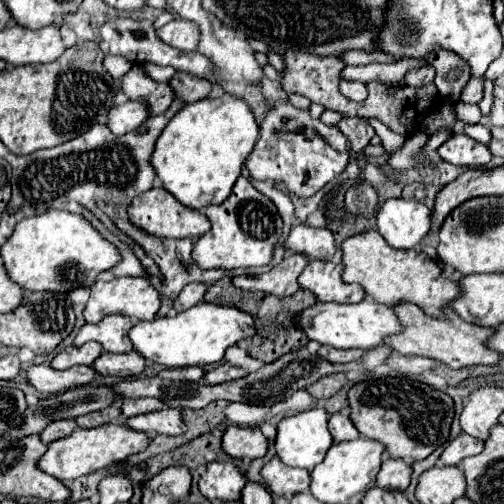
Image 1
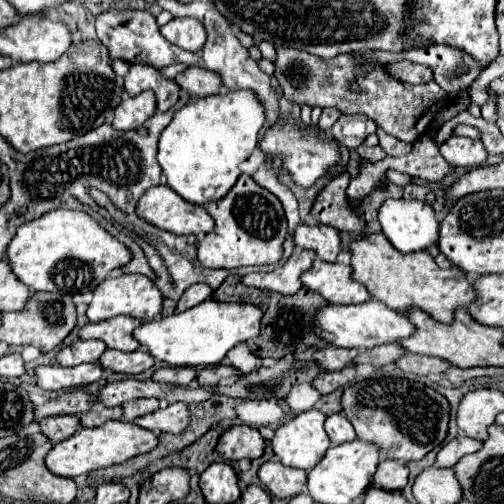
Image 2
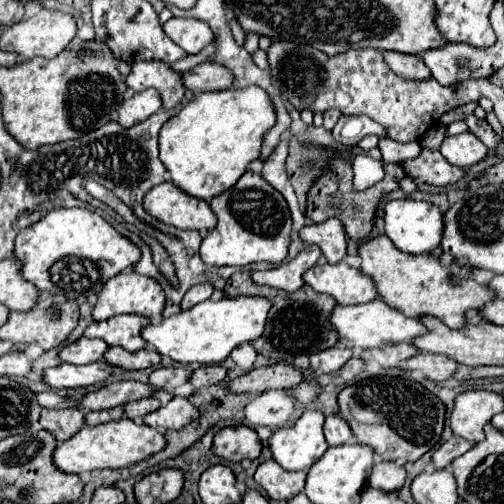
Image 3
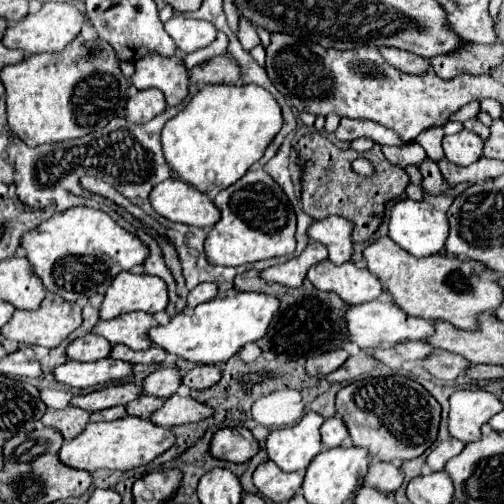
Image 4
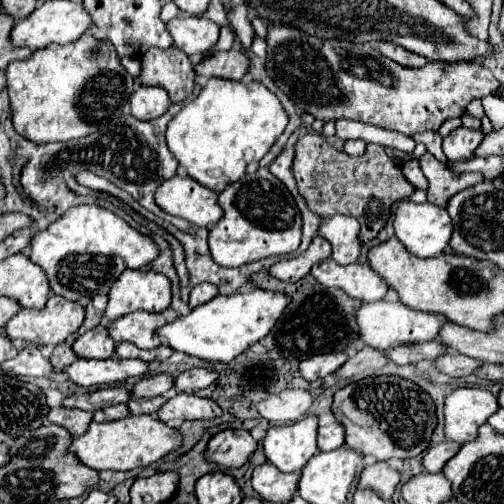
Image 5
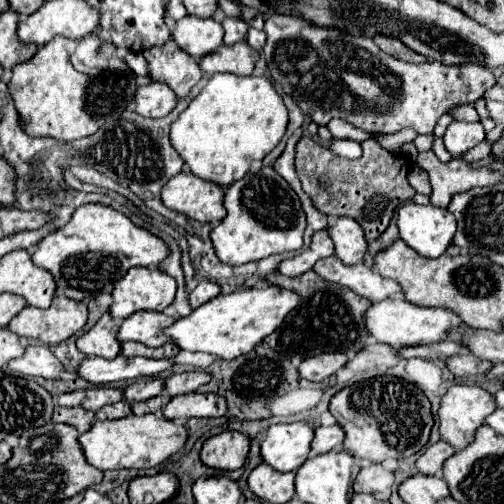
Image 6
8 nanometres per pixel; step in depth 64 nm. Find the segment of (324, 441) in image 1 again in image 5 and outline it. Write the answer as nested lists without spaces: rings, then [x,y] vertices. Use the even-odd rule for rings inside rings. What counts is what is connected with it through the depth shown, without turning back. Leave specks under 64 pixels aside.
[[[306,416],[292,426],[274,426],[264,438],[266,458],[282,472],[296,472],[318,452],[318,416]]]

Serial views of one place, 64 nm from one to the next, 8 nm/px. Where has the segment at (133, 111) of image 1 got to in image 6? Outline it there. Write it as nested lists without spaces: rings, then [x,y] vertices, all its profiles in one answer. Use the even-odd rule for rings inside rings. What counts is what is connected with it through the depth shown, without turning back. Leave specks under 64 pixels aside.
[[[150,82],[140,86],[134,94],[136,112],[146,118],[162,118],[172,112],[176,106],[176,94],[168,88],[168,84]]]

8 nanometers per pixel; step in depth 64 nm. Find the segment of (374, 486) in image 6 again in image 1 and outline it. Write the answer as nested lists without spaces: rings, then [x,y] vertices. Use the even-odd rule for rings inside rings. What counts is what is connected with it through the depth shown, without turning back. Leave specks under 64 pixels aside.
[[[388,458],[378,472],[376,486],[384,488],[384,490],[400,490],[402,492],[408,488],[410,476],[412,476],[412,466],[408,462]]]

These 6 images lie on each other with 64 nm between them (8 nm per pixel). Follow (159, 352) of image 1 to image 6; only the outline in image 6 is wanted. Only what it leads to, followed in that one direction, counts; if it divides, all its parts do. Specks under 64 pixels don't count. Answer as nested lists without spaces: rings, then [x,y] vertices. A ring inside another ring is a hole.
[[[252,288],[240,290],[232,294],[220,294],[212,298],[208,304],[192,310],[190,316],[178,318],[172,326],[168,326],[166,336],[180,346],[180,350],[190,352],[206,352],[224,360],[234,360],[246,352],[250,352],[256,344],[260,344],[266,336],[270,336],[286,318],[286,314],[296,308],[300,296],[292,290],[282,288]]]

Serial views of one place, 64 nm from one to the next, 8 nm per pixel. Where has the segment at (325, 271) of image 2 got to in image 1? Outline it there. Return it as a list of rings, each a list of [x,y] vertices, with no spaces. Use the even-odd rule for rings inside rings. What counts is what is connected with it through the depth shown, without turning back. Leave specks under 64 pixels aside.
[[[312,260],[298,278],[300,288],[310,290],[320,302],[360,302],[364,288],[360,284],[346,284],[342,280],[342,264]]]

